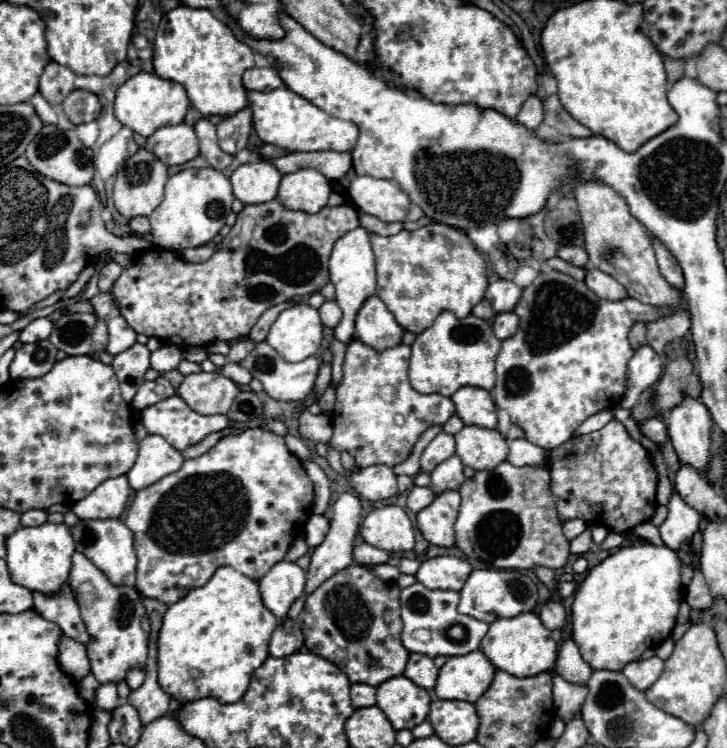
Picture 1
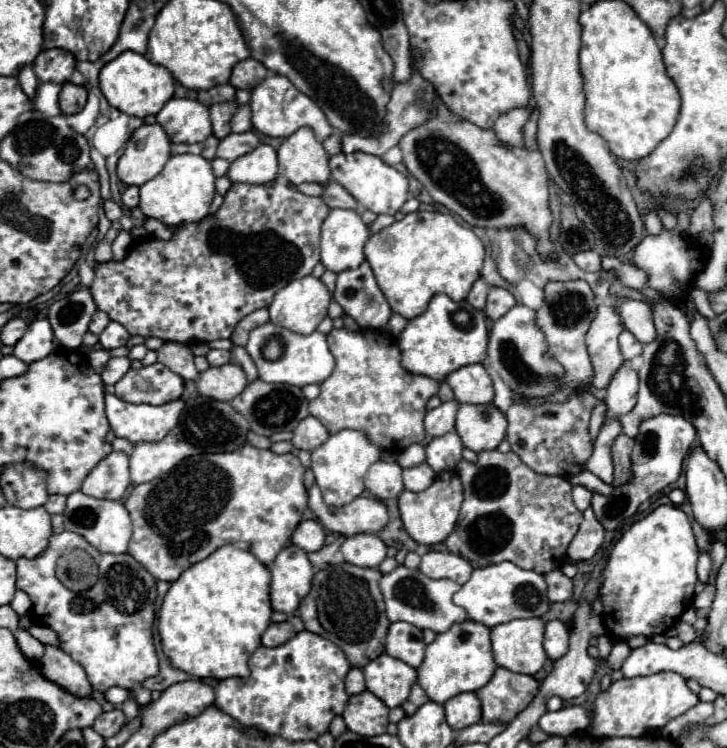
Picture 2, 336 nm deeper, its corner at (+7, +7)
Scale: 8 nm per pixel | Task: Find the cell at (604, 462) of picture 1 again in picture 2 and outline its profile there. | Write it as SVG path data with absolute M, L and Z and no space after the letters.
M620 434L612 446L612 458L614 458L614 482L628 482L630 478L630 450L634 446L634 440L626 434Z

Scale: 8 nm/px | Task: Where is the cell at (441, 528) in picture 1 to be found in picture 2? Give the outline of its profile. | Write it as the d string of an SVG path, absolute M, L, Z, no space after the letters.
M442 472L430 488L422 490L418 494L404 490L398 496L398 508L400 508L400 518L404 524L404 530L418 544L434 546L438 542L444 542L448 538L448 534L454 530L462 498L464 498L464 490L462 490L462 482L456 472Z

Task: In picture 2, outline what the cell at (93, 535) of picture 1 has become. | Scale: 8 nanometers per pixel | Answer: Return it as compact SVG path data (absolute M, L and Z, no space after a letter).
M80 490L68 496L68 504L64 510L64 526L68 530L82 534L100 552L110 552L110 554L124 554L128 550L128 542L132 536L130 514L120 500L98 500L82 494Z

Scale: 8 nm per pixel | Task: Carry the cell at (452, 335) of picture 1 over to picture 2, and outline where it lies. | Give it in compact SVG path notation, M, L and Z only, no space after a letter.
M436 294L426 312L408 320L406 328L398 336L398 348L402 352L402 366L412 374L422 374L444 382L446 376L462 366L484 362L488 346L486 314L474 310L466 300L454 302L446 294Z

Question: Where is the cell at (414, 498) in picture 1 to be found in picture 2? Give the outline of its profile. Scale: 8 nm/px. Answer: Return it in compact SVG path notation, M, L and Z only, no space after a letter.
M422 462L422 464L418 464L418 466L404 468L402 478L404 478L404 488L406 488L406 490L422 492L422 490L426 490L426 488L434 482L436 472L434 472L426 462Z

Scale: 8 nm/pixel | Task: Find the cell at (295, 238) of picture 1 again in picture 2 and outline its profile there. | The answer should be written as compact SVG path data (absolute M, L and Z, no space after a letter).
M280 180L262 184L262 186L240 184L240 182L232 184L232 188L224 196L224 204L214 214L208 214L200 222L180 224L170 240L154 240L154 238L144 240L142 244L132 248L122 262L110 260L110 262L98 264L96 266L96 278L94 278L94 302L98 306L98 310L102 310L110 316L110 320L120 322L130 334L138 334L142 338L156 336L156 338L162 338L164 342L180 342L180 344L190 344L190 342L198 342L198 340L200 342L212 342L212 340L220 340L220 338L230 338L230 334L234 332L234 326L244 316L248 316L250 312L254 312L258 308L268 308L274 294L278 290L282 290L282 286L286 286L294 278L304 278L304 276L312 274L314 266L320 262L320 226L322 226L328 212L330 212L330 208L322 202L322 198L306 196L306 194L290 188L286 182L280 182Z

